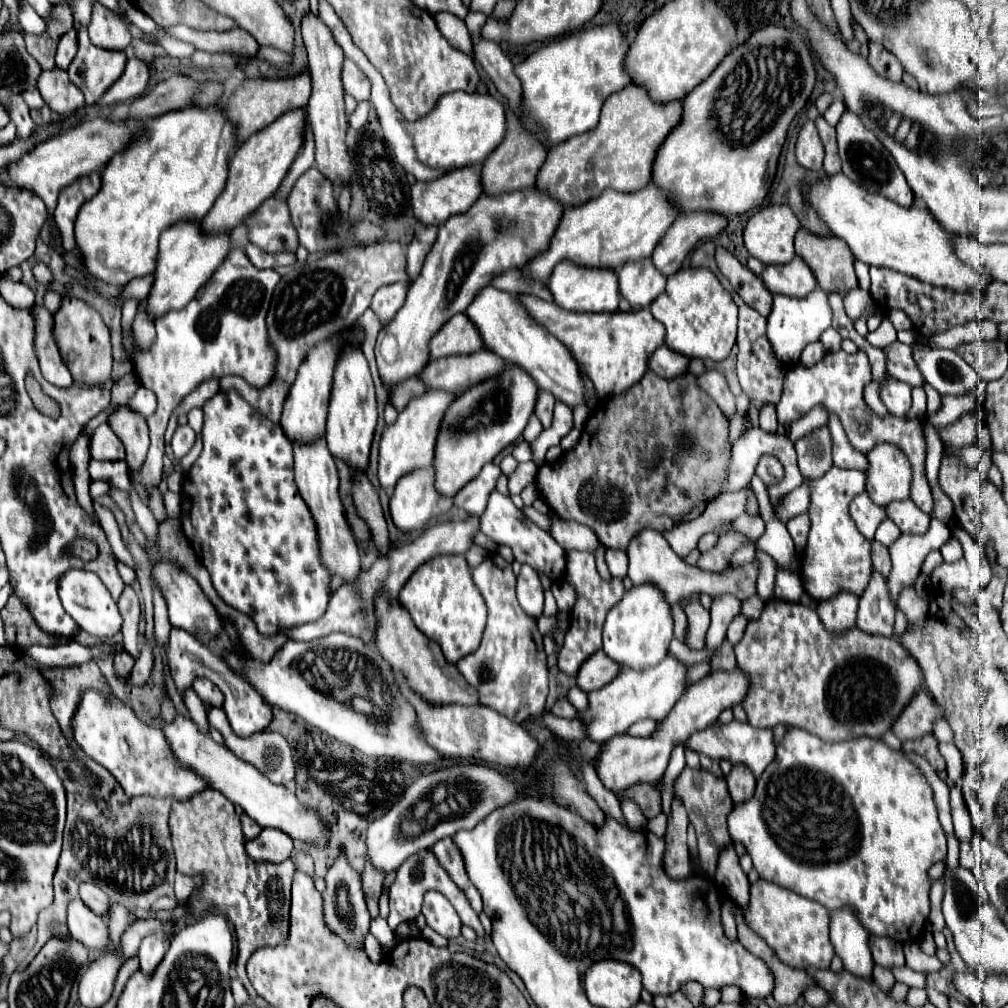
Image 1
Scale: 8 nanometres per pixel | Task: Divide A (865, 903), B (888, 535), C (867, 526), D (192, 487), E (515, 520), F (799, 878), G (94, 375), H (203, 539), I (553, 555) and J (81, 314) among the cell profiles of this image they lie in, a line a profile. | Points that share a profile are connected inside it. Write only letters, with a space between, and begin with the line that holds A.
A F
B
C
D H
E I
G J

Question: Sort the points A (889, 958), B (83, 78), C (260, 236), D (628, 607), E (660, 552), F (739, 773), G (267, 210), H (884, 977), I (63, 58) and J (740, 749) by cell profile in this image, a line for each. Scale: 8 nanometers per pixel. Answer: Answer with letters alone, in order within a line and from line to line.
A
B
C G
D
E
F
H
I
J

